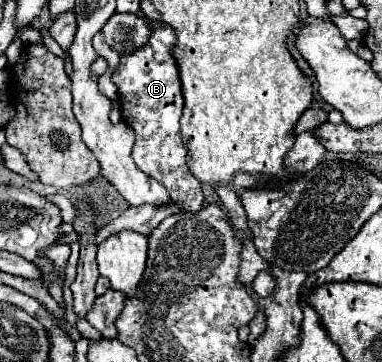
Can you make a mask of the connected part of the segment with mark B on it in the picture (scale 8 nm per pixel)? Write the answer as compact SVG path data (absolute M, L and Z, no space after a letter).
M148 18L144 20L152 28L148 42L134 52L122 52L120 64L112 74L112 80L118 86L122 118L136 134L132 158L136 166L140 166L148 176L156 178L168 190L172 202L182 204L180 208L184 212L200 212L200 206L204 206L202 186L186 166L186 148L178 130L184 96L180 88L180 70L176 70L176 58L172 52L176 34L172 28L168 28L168 24Z

